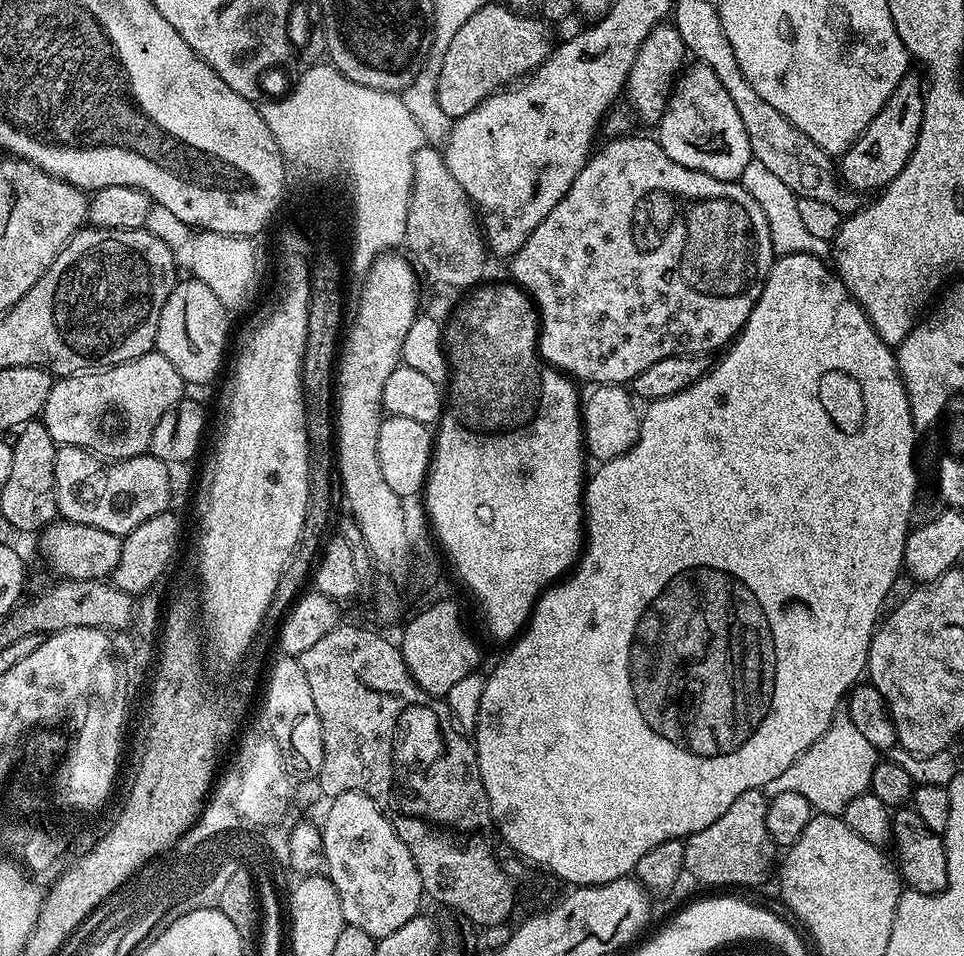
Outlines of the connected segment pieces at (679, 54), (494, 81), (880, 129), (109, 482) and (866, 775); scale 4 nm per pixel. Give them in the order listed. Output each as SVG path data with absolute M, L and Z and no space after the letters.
M663 22L642 42L633 68L629 72L626 96L628 104L636 111L636 116L644 124L659 125L662 114L666 110L668 100L672 96L673 87L685 67L686 49L678 30L671 23Z
M490 2L475 12L462 30L454 34L446 50L436 94L438 106L442 106L448 116L457 118L470 114L488 96L534 73L554 48L553 37L552 40L548 37L549 25L545 21L522 16L500 4Z
M909 74L898 82L894 94L884 103L884 109L866 126L866 130L845 150L838 160L838 175L851 191L879 193L898 174L910 158L920 133L920 119L924 113L925 85L915 74Z
M59 445L54 458L56 511L65 520L94 526L123 538L159 512L169 511L172 480L168 472L169 465L150 454L105 462L85 448Z
M847 714L837 715L830 726L774 782L766 782L762 790L764 795L771 798L789 792L790 794L802 794L806 802L817 813L825 816L840 816L858 798L872 787L872 775L878 763L878 750L870 746L870 741L854 727Z

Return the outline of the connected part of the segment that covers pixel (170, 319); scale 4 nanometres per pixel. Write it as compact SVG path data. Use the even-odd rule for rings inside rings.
M191 278L181 279L166 298L166 306L162 306L162 314L158 318L155 351L162 353L166 362L178 370L185 385L208 384L219 374L220 363L224 360L224 347L228 344L228 316L229 309L224 308L218 298L214 298L210 286Z

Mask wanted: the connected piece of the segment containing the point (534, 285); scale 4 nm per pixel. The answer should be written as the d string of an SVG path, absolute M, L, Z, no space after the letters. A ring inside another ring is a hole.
M617 135L605 148L597 147L591 153L581 172L574 178L569 192L554 206L550 214L539 222L522 248L510 257L513 276L511 279L532 297L532 303L536 305L540 314L538 347L541 356L553 368L577 381L585 380L588 386L624 386L635 376L642 374L646 366L654 366L654 362L662 358L685 354L712 354L715 348L723 349L739 336L740 329L750 318L764 289L764 283L768 281L768 272L774 259L766 214L740 182L719 180L710 174L690 170L674 162L674 158L670 158L666 150L662 150L659 139L628 135Z

